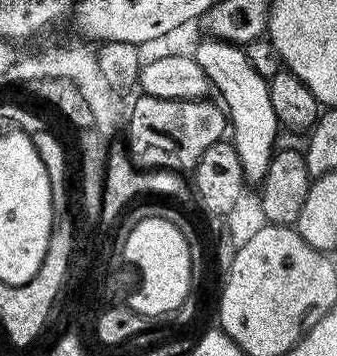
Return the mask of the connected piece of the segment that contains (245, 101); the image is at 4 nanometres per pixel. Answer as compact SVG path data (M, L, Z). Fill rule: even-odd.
M206 37L201 40L193 58L199 64L199 68L203 68L215 94L217 90L216 97L227 115L231 141L235 152L239 152L239 161L243 164L246 183L260 184L263 176L267 176L267 168L278 145L276 142L279 123L275 116L275 108L271 108L268 81L259 76L255 68L251 68L251 60L247 60L242 47L225 42L222 38Z

